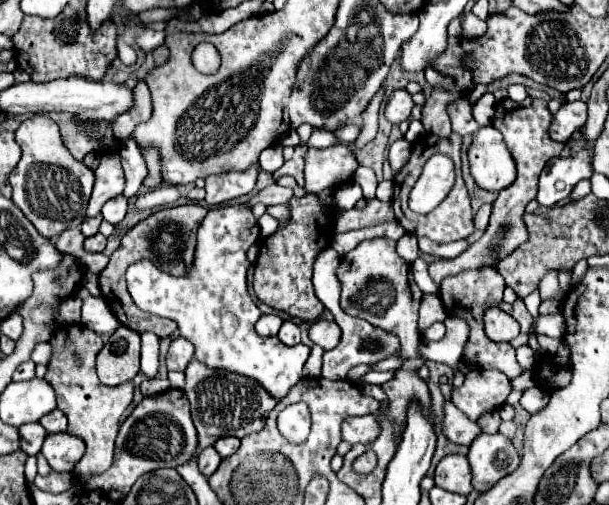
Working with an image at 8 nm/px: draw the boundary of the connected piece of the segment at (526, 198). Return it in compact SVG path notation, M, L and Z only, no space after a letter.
M529 95L523 101L523 105L515 105L511 99L505 99L505 101L497 103L495 117L493 117L493 127L503 133L503 141L509 147L509 151L515 159L515 165L517 165L517 179L509 187L499 191L499 197L493 203L493 213L491 213L489 227L485 229L485 233L481 235L479 241L475 241L459 257L439 259L439 261L433 261L429 265L429 275L435 281L435 285L439 285L445 277L451 277L451 275L457 275L457 273L463 273L463 271L469 271L469 269L497 267L497 261L501 261L501 257L507 257L509 253L513 253L513 249L517 249L517 245L521 245L529 239L529 233L525 231L523 215L525 215L527 203L535 199L539 173L551 157L561 155L561 151L569 145L569 141L559 143L559 141L553 141L549 137L549 125L551 123L553 123L553 113L547 109L545 99L533 99Z

